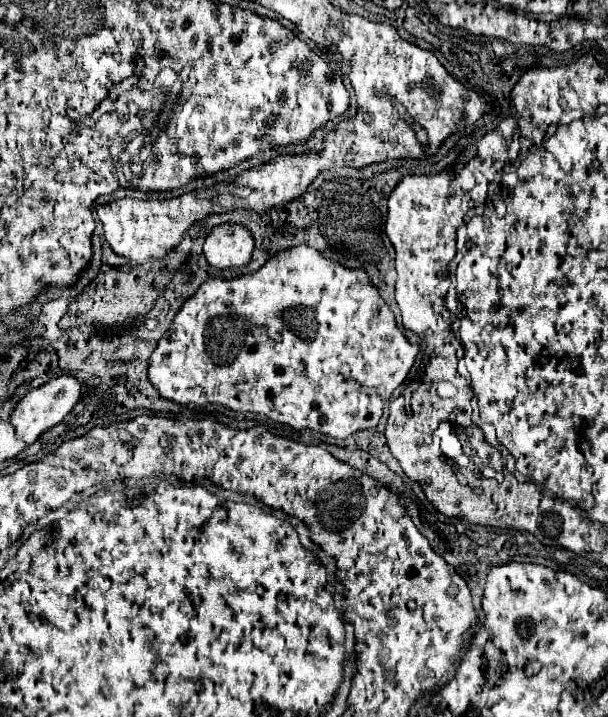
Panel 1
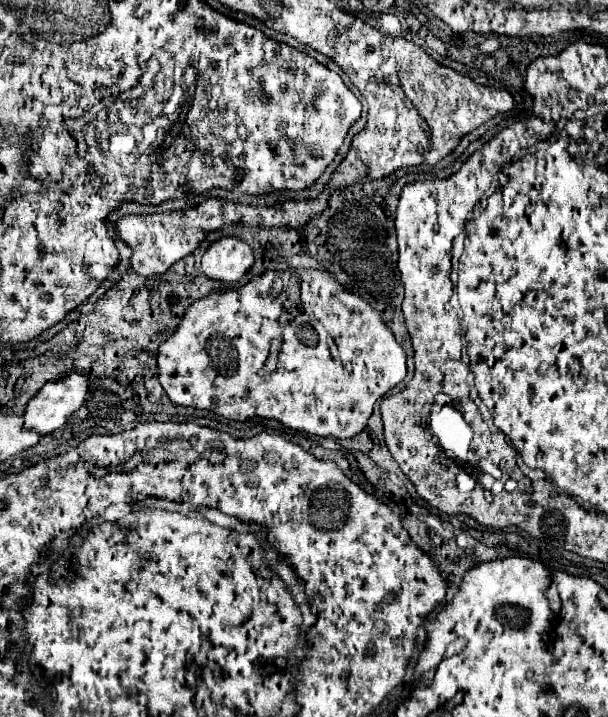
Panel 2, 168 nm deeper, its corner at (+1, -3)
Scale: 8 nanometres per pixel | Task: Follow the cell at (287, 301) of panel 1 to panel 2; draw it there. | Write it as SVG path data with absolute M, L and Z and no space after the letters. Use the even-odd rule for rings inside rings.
M286 270L256 276L240 290L210 292L196 300L178 330L160 346L158 368L158 380L174 404L210 410L236 422L260 416L316 436L352 438L366 426L376 400L406 378L406 354L380 314L344 290L332 274Z

